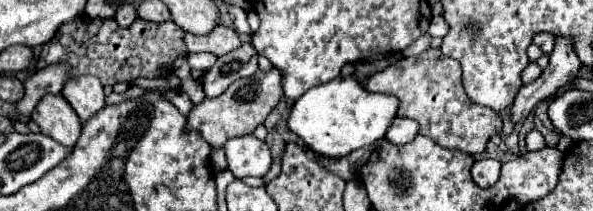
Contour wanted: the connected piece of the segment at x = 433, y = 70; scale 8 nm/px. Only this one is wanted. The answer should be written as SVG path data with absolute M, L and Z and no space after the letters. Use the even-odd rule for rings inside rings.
M429 48L415 58L387 66L365 82L365 90L391 94L399 100L397 116L407 116L419 122L419 134L431 138L435 144L465 154L479 154L485 150L489 138L503 126L499 114L491 108L473 104L461 86L461 66L457 60L443 56L439 48Z

